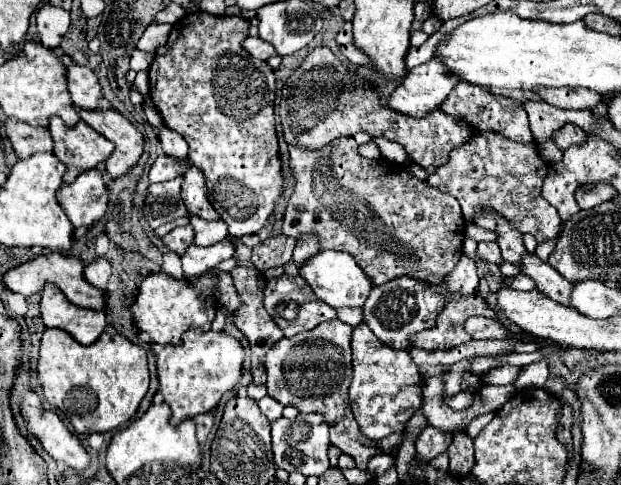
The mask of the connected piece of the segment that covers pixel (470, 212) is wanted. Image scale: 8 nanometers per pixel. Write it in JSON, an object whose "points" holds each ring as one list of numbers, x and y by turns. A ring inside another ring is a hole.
{"points":[[480,132,466,146,454,150,454,154,450,154,450,162,430,174,426,182,446,194,452,194,460,202,462,214,468,222,472,222,478,210,496,210,512,228,522,234,530,232,538,242,546,242,558,238,562,228,558,212,540,194,546,174,548,166,540,160,534,144,516,144,502,134]]}

